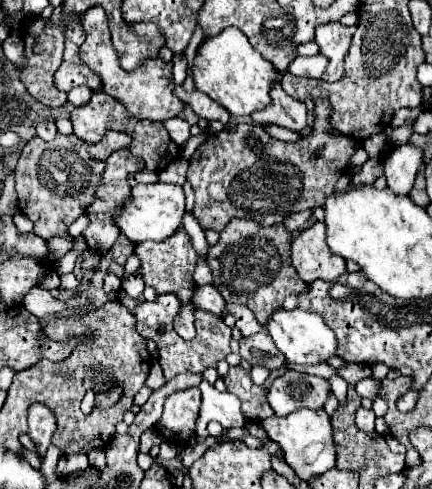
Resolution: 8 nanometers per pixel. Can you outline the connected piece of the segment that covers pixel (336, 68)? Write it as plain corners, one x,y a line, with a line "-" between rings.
329,22
315,28
315,44
319,46
319,54
329,58
327,70
323,72
325,82
335,82
343,76
343,58
351,46
355,26
341,26
339,22

